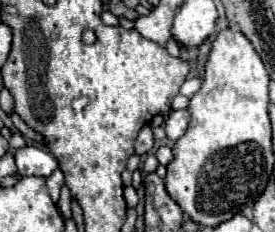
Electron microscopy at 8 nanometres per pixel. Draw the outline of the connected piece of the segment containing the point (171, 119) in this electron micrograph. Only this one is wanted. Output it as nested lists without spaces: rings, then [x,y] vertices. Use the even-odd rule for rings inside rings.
[[[174,110],[172,114],[168,114],[166,124],[164,124],[166,136],[168,136],[172,142],[178,140],[178,138],[186,132],[188,122],[190,122],[190,112],[188,112],[188,110]]]

